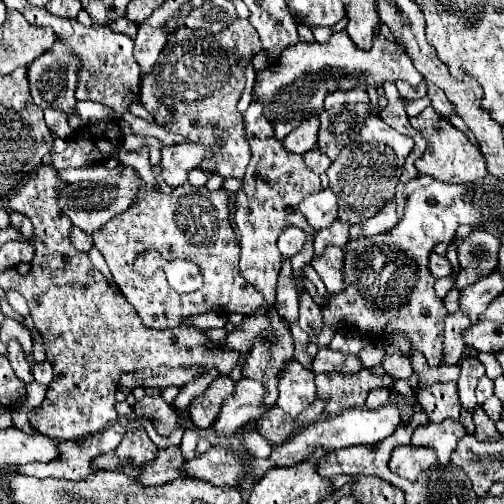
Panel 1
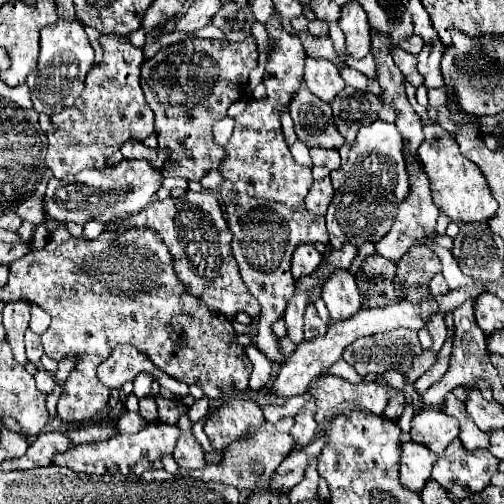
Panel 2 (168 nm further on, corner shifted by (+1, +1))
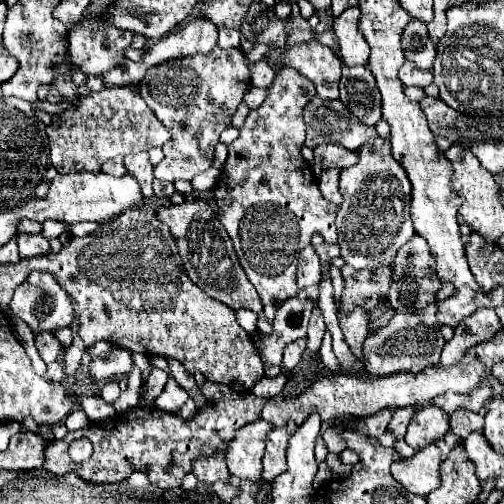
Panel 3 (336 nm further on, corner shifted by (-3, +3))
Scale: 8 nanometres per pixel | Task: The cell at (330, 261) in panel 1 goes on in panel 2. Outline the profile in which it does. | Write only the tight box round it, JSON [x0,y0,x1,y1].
[322,269,362,321]

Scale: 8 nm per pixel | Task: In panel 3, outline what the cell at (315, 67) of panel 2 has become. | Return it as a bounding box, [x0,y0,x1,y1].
[270,41,342,99]

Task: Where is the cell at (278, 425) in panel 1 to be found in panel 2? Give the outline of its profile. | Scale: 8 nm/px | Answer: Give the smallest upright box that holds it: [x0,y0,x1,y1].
[182,419,294,489]

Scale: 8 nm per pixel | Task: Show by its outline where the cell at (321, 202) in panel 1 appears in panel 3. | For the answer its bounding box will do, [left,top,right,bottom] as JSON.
[318,169,342,205]

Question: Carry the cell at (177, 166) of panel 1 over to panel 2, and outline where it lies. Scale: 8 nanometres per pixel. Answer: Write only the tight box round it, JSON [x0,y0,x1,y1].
[46,159,162,225]

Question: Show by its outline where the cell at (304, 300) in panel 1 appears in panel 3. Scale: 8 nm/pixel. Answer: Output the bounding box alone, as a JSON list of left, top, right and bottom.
[308,307,326,353]

